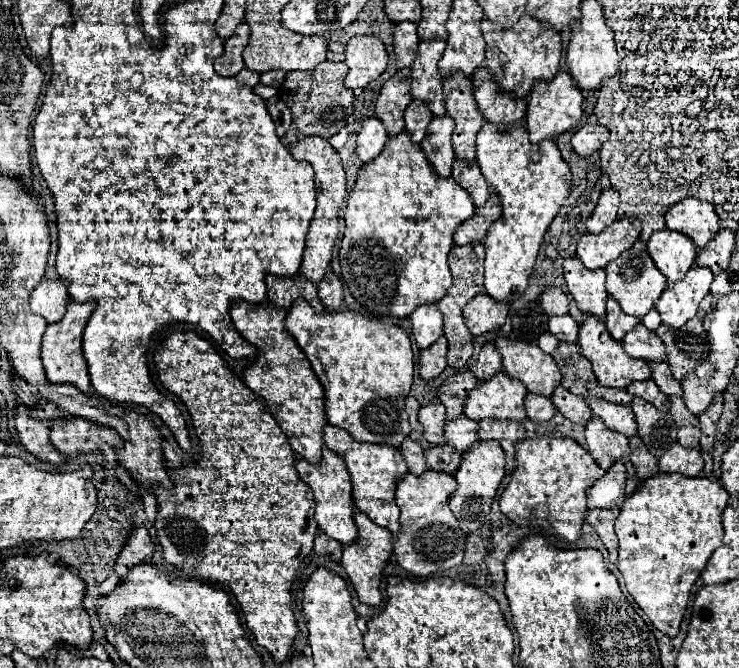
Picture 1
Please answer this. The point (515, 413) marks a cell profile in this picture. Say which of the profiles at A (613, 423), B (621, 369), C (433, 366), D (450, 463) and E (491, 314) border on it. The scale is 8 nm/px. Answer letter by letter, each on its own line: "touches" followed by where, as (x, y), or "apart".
A: apart
B: apart
C: apart
D: apart
E: apart

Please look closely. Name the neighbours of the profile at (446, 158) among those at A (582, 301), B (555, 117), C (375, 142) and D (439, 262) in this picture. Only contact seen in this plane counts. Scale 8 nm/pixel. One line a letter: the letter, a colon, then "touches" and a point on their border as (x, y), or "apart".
A: apart
B: apart
C: apart
D: touches (431, 164)

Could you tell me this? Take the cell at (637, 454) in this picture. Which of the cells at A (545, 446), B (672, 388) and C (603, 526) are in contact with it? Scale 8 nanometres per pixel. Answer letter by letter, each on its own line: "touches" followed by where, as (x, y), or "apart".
A: apart
B: apart
C: apart

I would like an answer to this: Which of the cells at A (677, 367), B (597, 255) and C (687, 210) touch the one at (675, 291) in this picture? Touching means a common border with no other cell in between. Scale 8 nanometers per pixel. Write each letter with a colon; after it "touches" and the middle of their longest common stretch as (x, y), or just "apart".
A: touches (681, 326)
B: apart
C: apart

